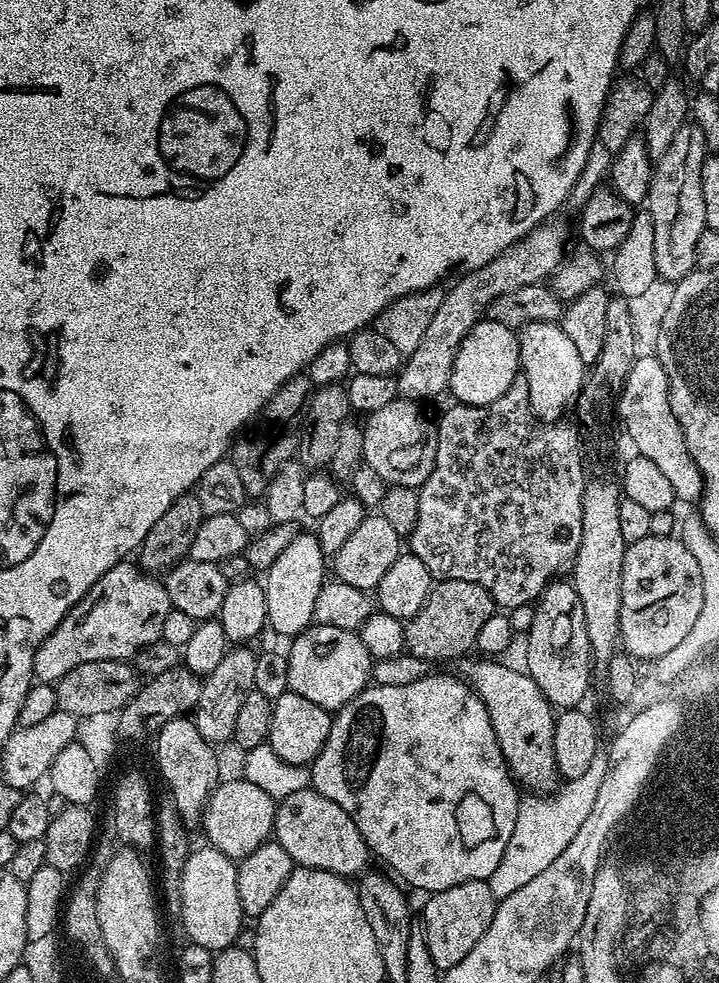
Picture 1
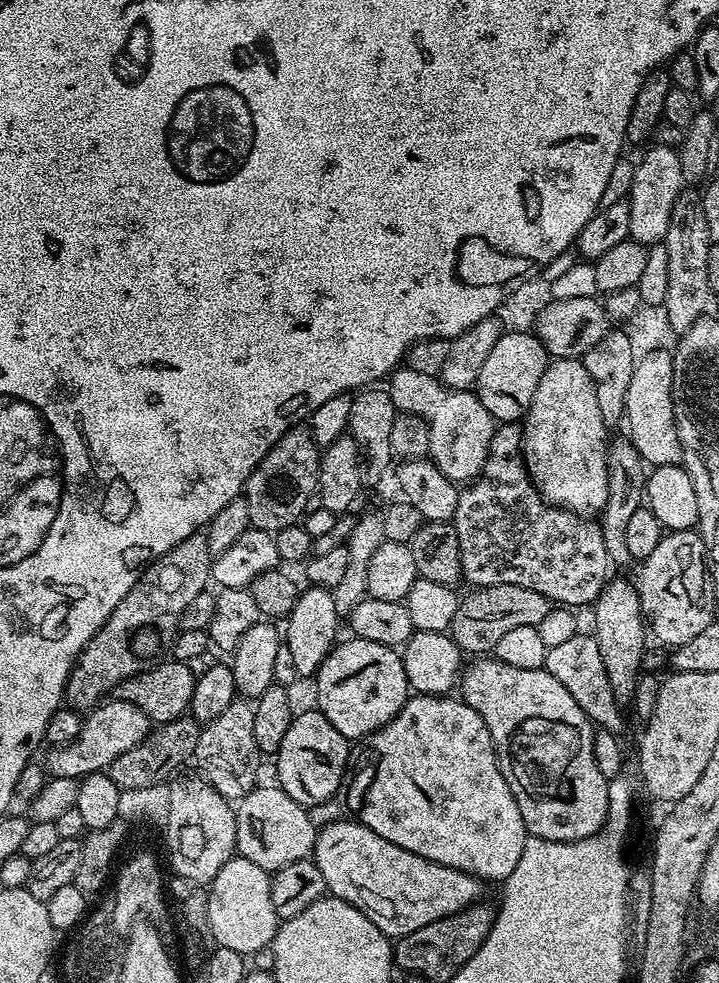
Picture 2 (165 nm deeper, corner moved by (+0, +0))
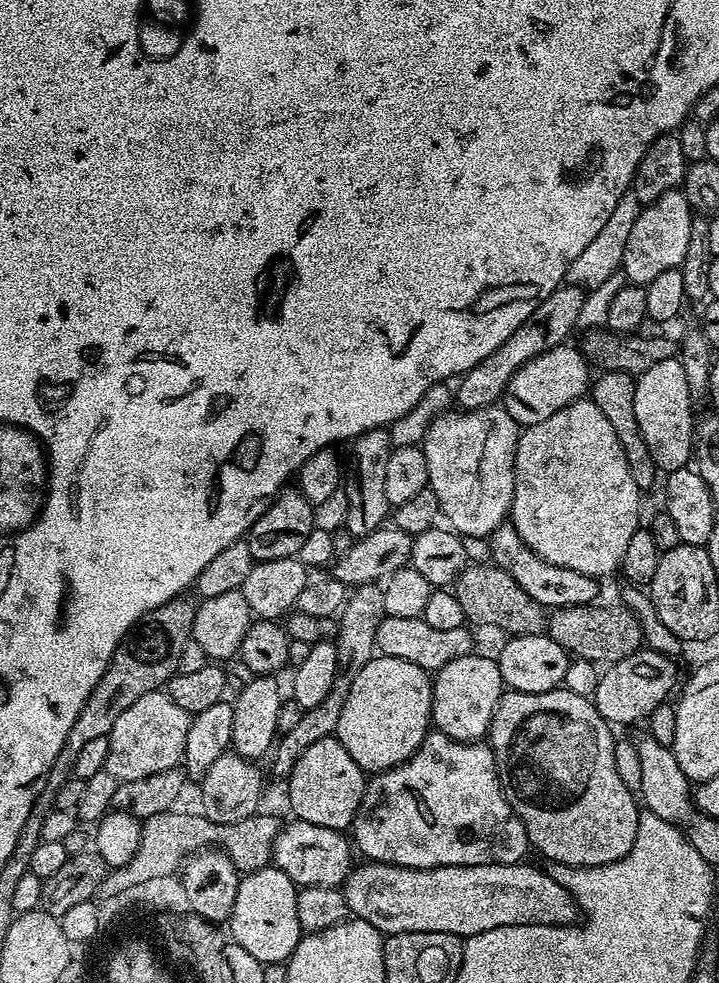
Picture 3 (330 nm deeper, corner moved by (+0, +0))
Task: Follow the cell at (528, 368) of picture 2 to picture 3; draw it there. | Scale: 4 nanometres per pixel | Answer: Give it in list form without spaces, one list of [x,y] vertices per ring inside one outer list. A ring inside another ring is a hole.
[[[565,342],[530,358],[530,362],[526,362],[512,375],[502,407],[517,424],[527,426],[542,422],[542,418],[550,418],[550,414],[581,399],[589,391],[590,365],[584,359],[583,351],[579,347],[571,348],[570,345],[571,343]]]

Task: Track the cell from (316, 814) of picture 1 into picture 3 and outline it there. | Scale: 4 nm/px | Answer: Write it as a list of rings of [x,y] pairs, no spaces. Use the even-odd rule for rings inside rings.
[[[360,862],[348,873],[342,891],[353,917],[370,922],[382,934],[441,932],[461,938],[498,926],[577,923],[576,900],[547,871],[529,862],[403,868],[397,864]]]

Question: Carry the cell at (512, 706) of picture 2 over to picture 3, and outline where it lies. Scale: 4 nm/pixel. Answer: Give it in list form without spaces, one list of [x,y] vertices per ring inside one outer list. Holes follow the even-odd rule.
[[[563,686],[554,690],[546,690],[542,694],[505,691],[494,710],[494,718],[490,729],[490,747],[492,753],[496,756],[496,772],[500,776],[500,785],[504,788],[504,796],[523,822],[529,845],[535,851],[537,848],[546,859],[552,860],[553,865],[565,864],[571,868],[606,866],[610,862],[621,860],[634,844],[634,838],[638,832],[638,818],[642,808],[637,797],[626,786],[626,782],[622,782],[622,778],[618,778],[618,770],[614,770],[614,750],[612,749],[614,735],[612,736],[611,731],[613,732],[613,729],[608,721],[601,718],[595,703],[589,697],[574,694],[570,689]]]

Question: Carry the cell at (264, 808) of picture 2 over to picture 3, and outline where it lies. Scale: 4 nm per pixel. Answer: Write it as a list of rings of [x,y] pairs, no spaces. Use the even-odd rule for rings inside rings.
[[[293,819],[291,823],[285,823],[276,835],[271,863],[281,868],[297,886],[340,888],[354,867],[354,848],[349,837],[343,831],[314,826],[305,820]]]

